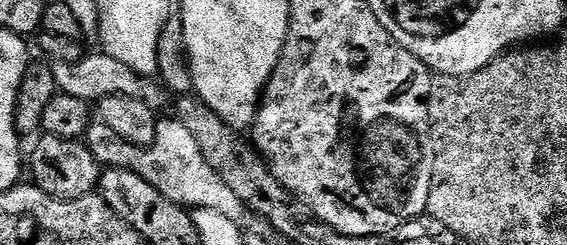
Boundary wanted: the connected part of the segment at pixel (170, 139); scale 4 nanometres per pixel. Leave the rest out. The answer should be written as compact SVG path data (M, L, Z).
M177 118L170 119L159 120L157 134L148 148L138 148L136 144L125 143L121 137L113 134L113 130L109 130L109 126L98 122L88 126L85 143L99 159L100 165L133 170L133 174L145 178L149 186L161 190L165 198L182 204L184 208L217 210L217 214L225 214L225 218L237 222L240 226L246 225L249 209L245 202L241 202L241 198L237 198L237 194L233 194L233 190L229 190L229 186L221 182L217 170L213 170L213 166L205 162L205 154L201 154L201 146L197 146L193 134L189 134L189 130L185 130L185 126Z

